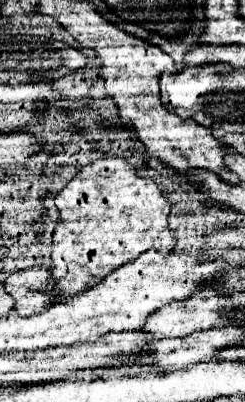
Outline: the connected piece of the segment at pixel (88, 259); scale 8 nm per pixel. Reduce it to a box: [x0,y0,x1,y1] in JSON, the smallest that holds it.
[52,157,174,299]

